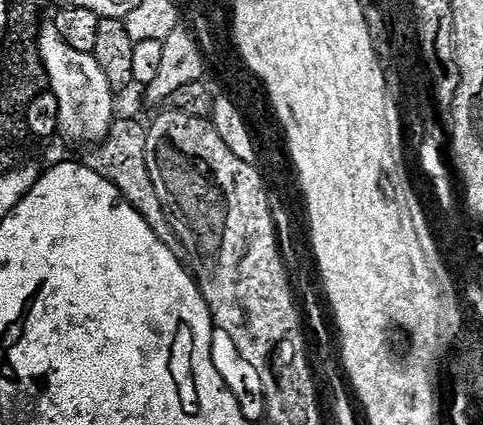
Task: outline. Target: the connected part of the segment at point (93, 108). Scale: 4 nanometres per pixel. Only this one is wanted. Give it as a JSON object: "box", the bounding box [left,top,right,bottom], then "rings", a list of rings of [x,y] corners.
{"box":[39,20,117,148],"rings":[[[51,20],[44,21],[39,27],[39,55],[45,64],[50,93],[57,96],[58,137],[63,137],[75,146],[87,146],[86,148],[105,141],[111,126],[117,120],[117,94],[111,89],[109,80],[105,80],[105,72],[101,72],[101,64],[97,64],[95,55],[69,48],[69,44],[61,40],[61,32],[57,32],[54,21]]]}

